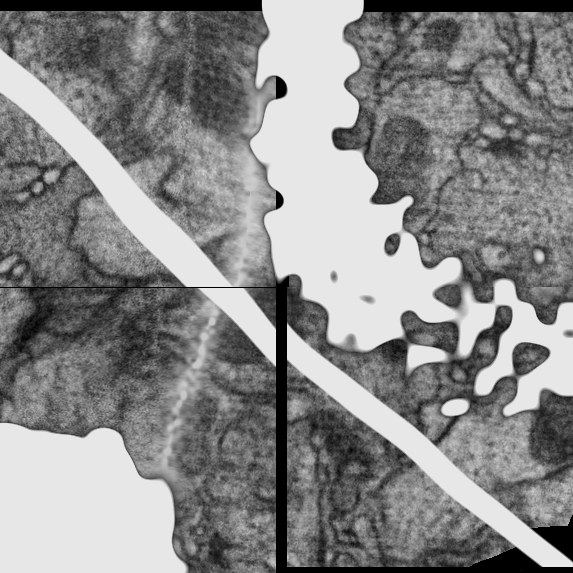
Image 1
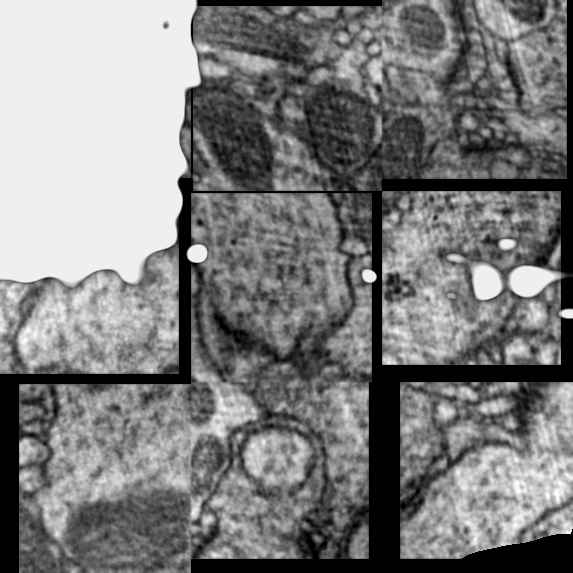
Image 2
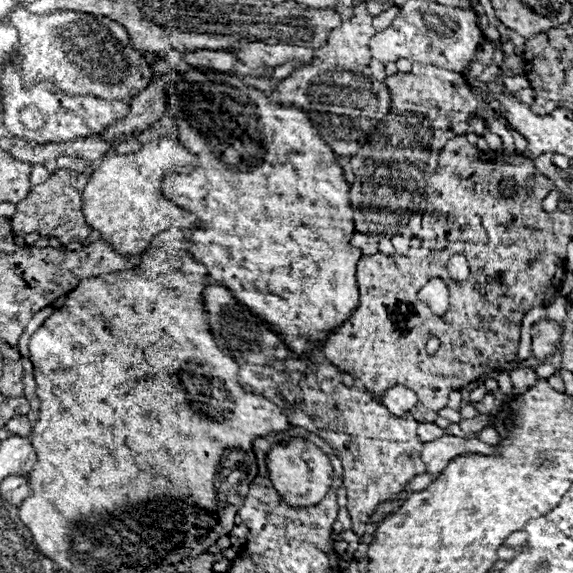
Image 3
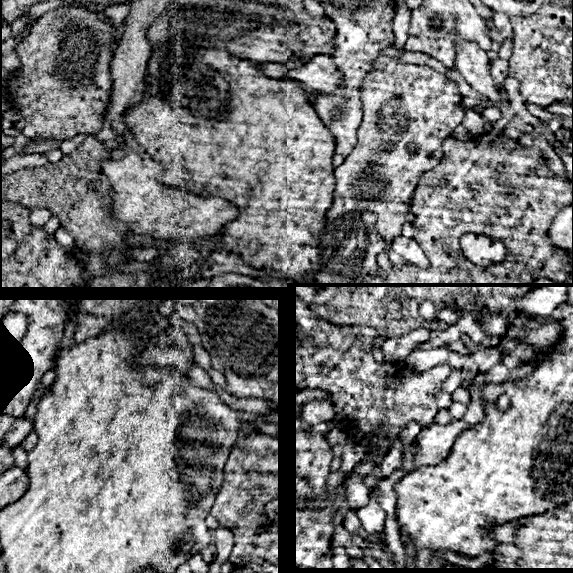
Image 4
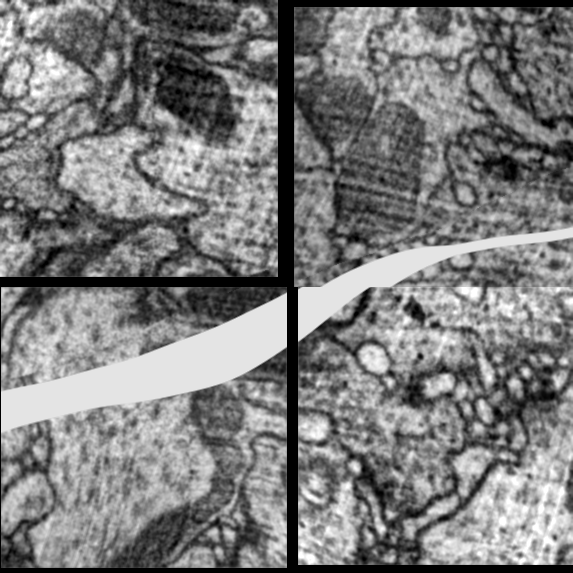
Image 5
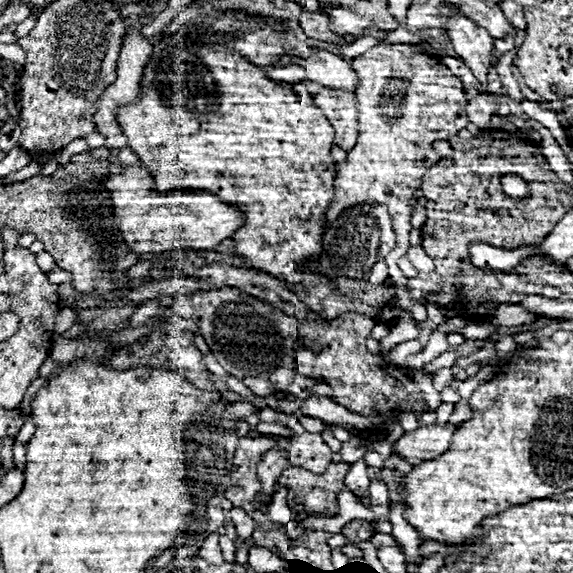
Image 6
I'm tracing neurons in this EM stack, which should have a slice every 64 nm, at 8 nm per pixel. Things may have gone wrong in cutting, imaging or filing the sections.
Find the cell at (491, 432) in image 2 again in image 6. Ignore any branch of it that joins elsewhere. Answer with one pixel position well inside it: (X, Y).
(429, 442)

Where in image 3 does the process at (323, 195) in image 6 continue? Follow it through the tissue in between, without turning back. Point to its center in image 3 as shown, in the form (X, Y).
(274, 231)

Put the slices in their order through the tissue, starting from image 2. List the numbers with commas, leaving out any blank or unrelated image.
2, 3, 5, 1, 4, 6

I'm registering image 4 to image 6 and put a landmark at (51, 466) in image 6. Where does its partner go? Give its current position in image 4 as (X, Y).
(51, 472)

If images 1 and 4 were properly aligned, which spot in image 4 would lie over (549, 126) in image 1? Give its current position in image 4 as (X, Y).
(528, 121)

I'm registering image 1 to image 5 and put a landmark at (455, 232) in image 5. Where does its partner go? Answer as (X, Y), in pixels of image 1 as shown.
(443, 225)

